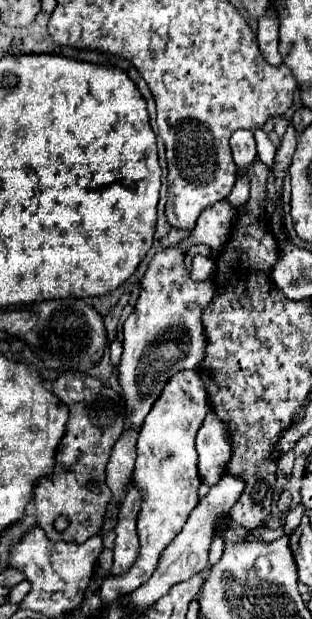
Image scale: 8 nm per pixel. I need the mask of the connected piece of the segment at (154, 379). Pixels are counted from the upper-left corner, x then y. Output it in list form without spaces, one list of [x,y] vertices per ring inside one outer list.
[[[190,241],[160,251],[150,261],[142,279],[142,291],[134,311],[124,321],[124,353],[118,365],[118,383],[124,391],[128,409],[128,427],[140,429],[152,403],[158,399],[166,381],[182,369],[194,369],[204,357],[202,309],[212,301],[216,283],[212,279],[192,281],[184,265],[184,251]]]

